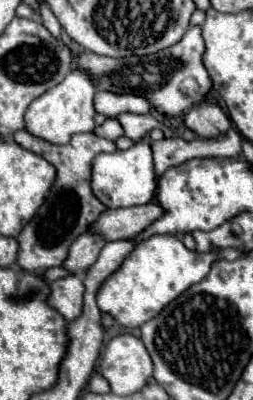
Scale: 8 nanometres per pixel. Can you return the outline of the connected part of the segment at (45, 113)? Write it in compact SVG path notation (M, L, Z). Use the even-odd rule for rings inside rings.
M76 67L66 75L62 83L48 89L44 95L40 95L40 99L34 99L30 103L26 111L26 129L32 135L42 137L56 145L68 143L68 139L76 133L90 133L96 127L94 125L94 115L96 115L94 95L96 95L96 87L92 83L92 77L84 69Z

